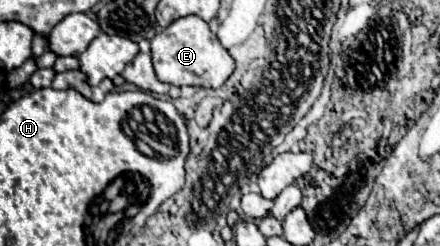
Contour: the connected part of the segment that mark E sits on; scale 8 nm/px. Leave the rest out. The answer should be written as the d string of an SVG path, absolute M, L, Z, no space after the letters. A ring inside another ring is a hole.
M184 16L174 20L150 40L150 46L156 76L166 84L218 88L234 72L232 56L222 48L218 38L210 32L208 24L198 16Z

